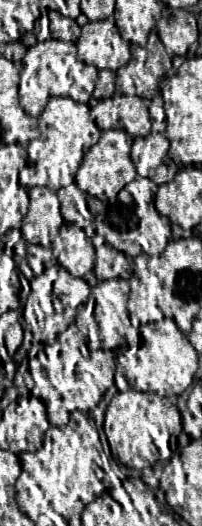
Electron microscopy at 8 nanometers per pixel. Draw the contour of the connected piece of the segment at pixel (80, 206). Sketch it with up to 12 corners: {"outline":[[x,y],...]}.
{"outline":[[74,183],[58,191],[64,221],[86,229],[94,223],[87,195]]}

